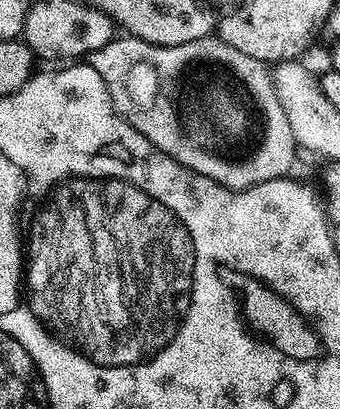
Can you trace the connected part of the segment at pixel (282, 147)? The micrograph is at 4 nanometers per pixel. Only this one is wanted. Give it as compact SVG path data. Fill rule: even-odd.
M130 37L119 38L106 43L103 50L94 56L93 66L97 73L101 73L109 89L115 111L150 143L154 143L159 151L173 157L190 171L234 191L247 190L243 183L252 187L292 174L297 144L293 129L289 129L285 109L281 109L281 101L277 101L268 64L240 53L233 49L233 45L225 45L218 37L172 47L158 47ZM191 59L219 59L219 63L231 63L231 67L183 67L183 63L191 63Z

